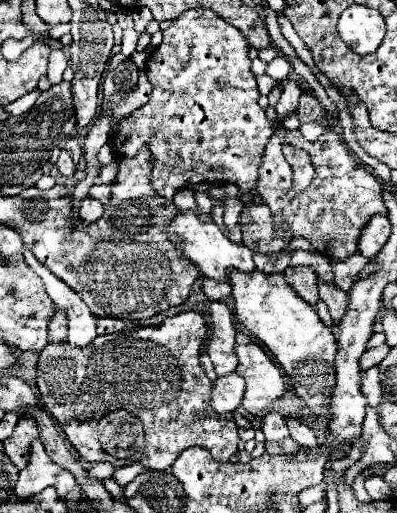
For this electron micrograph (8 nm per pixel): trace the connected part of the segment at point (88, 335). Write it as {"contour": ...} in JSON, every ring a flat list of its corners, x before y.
{"contour":[[28,247,22,249,26,265,44,281,44,287,50,295,50,299,56,303,58,309,62,309,68,317,68,343,74,347,86,347,96,337,96,317,86,309,86,303,46,265,42,265]]}

